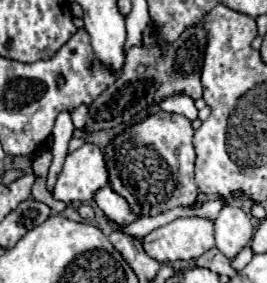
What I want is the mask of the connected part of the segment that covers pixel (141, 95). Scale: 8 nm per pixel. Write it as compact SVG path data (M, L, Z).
M198 22L188 30L184 30L180 38L168 46L164 58L156 58L156 50L144 50L144 46L132 46L126 54L126 62L120 78L90 104L90 114L86 122L88 128L102 130L102 128L124 126L134 118L134 114L138 114L150 104L156 104L160 98L166 98L170 94L184 92L194 100L202 98L200 74L202 74L206 46L208 46L208 32L204 28L204 22Z

